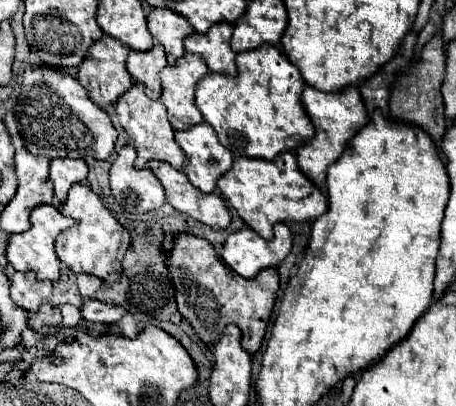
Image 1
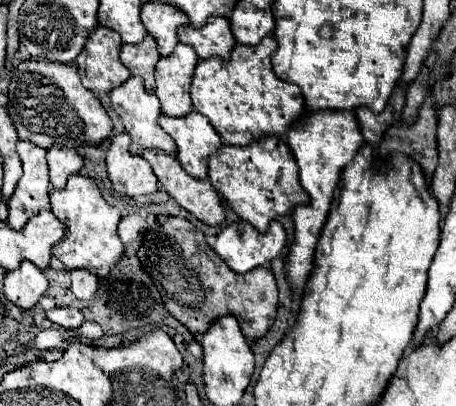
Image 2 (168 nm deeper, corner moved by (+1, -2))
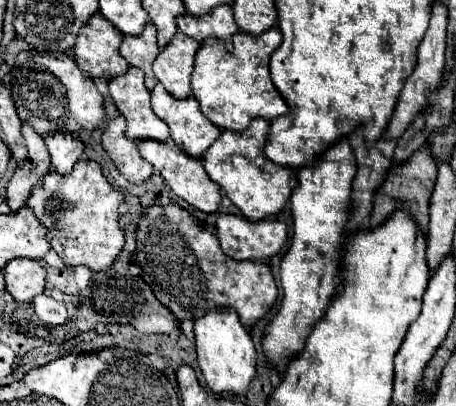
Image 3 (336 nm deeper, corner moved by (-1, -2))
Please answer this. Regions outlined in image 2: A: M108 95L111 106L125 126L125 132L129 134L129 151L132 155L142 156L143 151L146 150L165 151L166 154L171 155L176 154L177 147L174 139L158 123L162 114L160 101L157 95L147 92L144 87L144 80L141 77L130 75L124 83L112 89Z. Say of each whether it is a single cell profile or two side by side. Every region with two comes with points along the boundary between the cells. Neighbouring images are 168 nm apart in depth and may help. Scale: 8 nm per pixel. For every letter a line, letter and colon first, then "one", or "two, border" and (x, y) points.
A: one

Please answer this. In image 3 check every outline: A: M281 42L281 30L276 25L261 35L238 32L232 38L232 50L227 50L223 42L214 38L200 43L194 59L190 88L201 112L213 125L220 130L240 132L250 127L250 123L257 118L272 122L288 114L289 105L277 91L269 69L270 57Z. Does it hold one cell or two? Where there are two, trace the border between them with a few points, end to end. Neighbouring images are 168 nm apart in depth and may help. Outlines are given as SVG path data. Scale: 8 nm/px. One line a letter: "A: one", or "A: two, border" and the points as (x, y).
A: one

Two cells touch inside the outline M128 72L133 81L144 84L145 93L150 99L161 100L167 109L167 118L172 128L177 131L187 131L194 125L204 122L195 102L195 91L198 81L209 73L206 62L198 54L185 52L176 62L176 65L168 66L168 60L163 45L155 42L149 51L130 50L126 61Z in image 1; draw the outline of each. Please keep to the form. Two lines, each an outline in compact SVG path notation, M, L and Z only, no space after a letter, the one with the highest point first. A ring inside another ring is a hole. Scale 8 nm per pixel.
M155 42L149 51L130 50L126 65L133 81L144 84L146 95L150 99L161 100L162 81L160 73L168 66L163 45Z
M188 52L180 57L176 65L161 71L161 102L166 106L168 122L175 132L187 131L204 122L196 107L195 91L198 81L206 73L209 73L206 62L198 54Z

